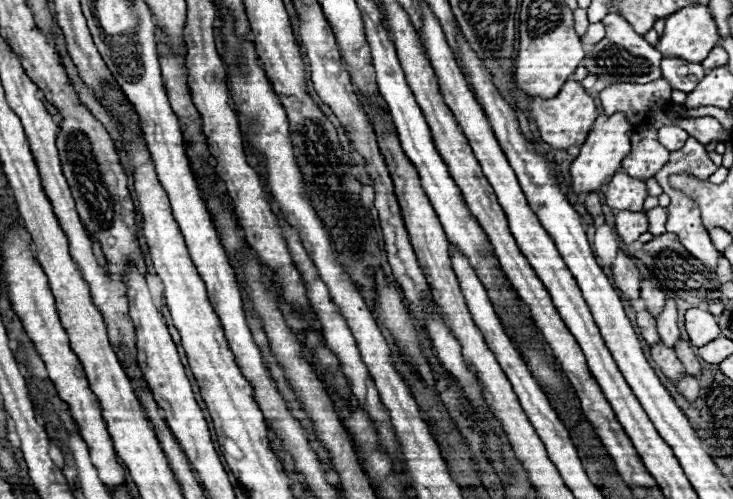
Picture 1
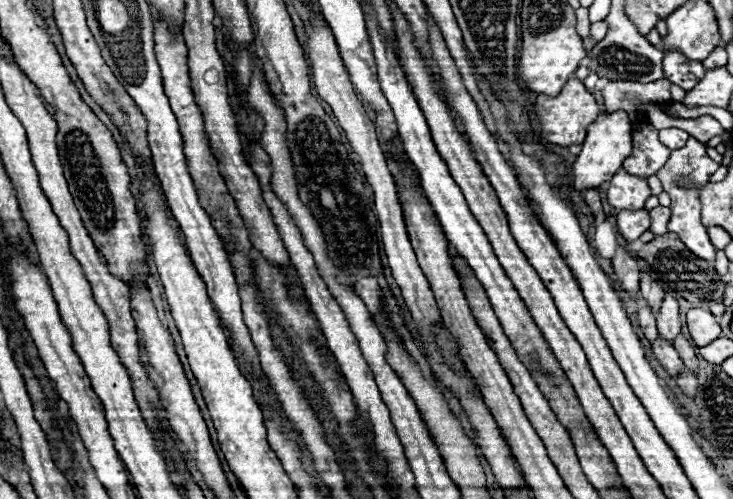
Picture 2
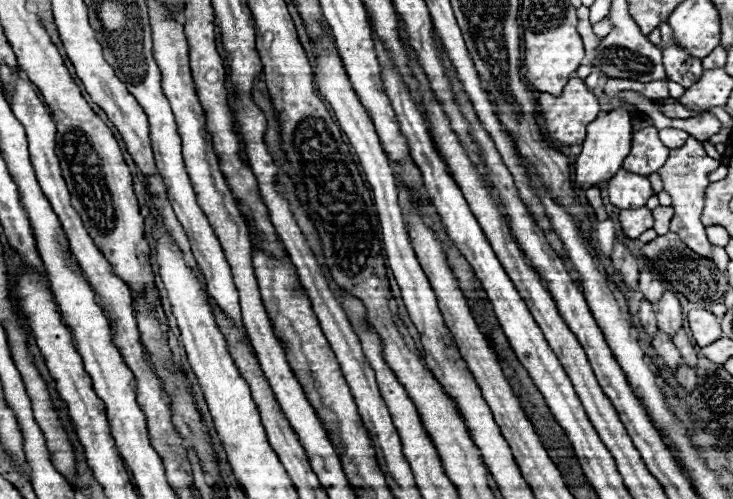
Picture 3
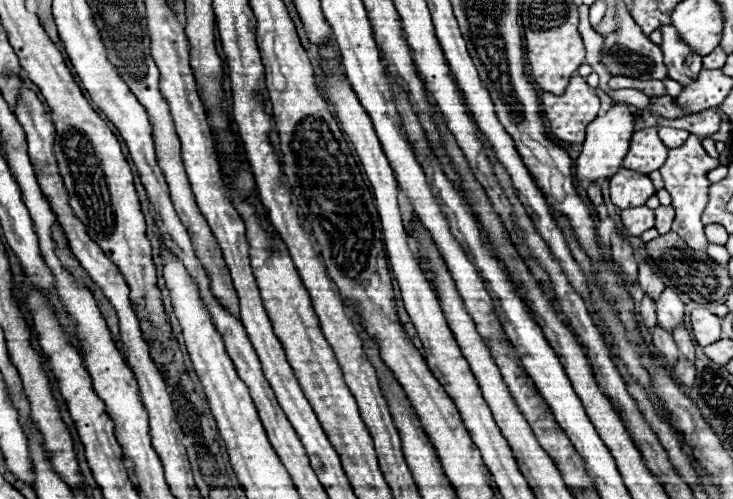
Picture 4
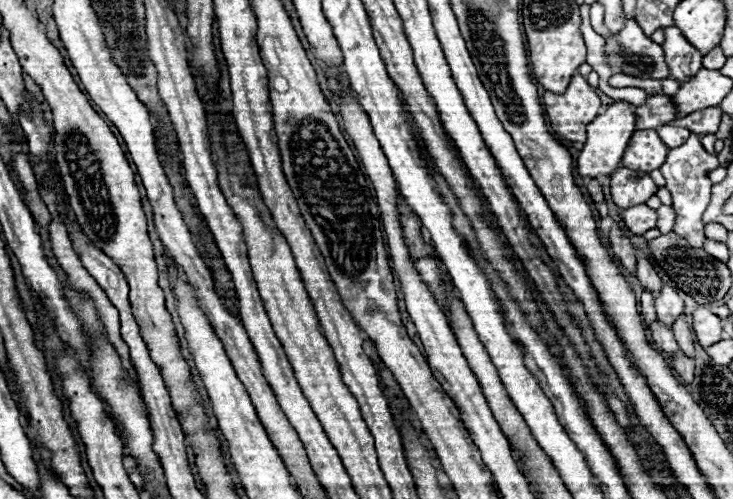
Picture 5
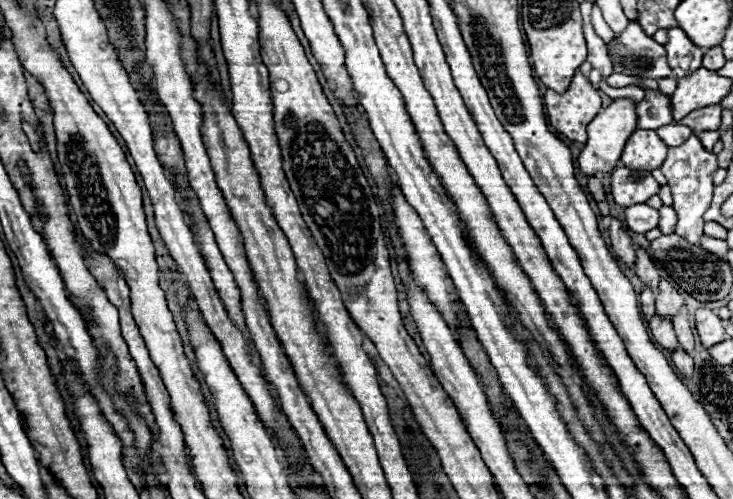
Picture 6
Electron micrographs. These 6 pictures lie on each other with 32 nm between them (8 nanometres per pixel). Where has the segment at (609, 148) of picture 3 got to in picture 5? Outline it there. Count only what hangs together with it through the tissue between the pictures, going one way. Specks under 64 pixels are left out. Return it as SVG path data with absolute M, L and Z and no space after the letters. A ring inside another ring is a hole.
M614 102L604 114L596 116L588 126L586 126L586 132L588 132L588 138L586 138L586 144L576 160L578 164L578 176L580 178L598 178L598 176L610 176L624 152L626 152L626 146L628 146L628 140L630 136L634 134L634 122L636 122L636 116L634 116L634 108L632 104L628 102Z

